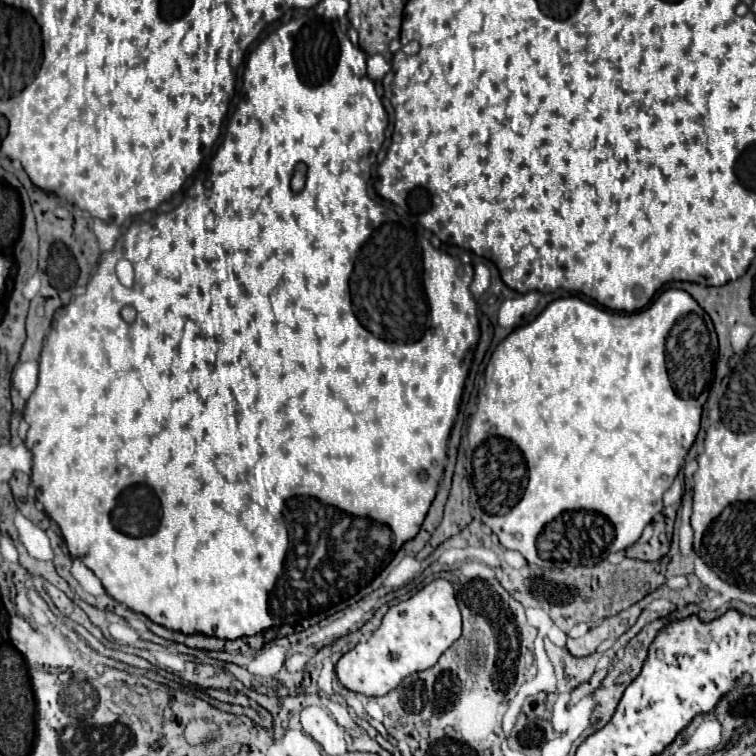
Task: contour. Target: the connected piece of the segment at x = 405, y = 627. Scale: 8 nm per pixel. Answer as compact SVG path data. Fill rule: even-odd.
M434 580L412 598L392 606L382 626L368 642L356 644L338 664L336 674L344 688L364 696L384 696L394 690L406 676L428 670L460 638L462 616L448 580Z

